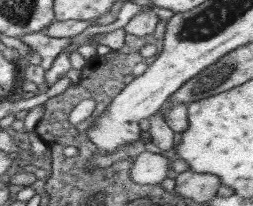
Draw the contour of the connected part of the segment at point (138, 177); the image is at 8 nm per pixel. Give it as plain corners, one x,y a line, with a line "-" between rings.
143,151
132,161
129,179
135,184
160,183
167,178
170,161
165,154

